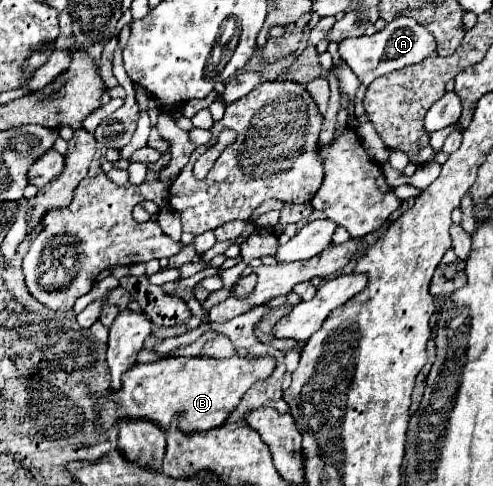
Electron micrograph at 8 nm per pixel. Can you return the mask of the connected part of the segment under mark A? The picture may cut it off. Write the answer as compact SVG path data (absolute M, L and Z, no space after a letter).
M399 17L397 21L387 23L387 27L371 37L363 35L363 37L351 37L351 39L343 39L339 43L339 55L341 59L351 67L351 71L357 75L357 79L361 81L361 85L369 85L373 79L387 75L391 71L421 63L423 59L427 59L429 55L435 53L435 39L433 35L421 27L417 21L413 21L411 17Z

